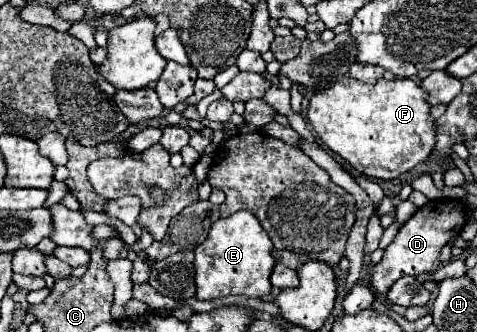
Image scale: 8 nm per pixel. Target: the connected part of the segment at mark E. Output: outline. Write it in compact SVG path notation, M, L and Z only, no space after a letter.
M240 210L228 218L220 218L212 224L210 236L196 246L196 298L214 300L228 294L262 298L272 290L270 274L274 264L270 236L252 212Z

